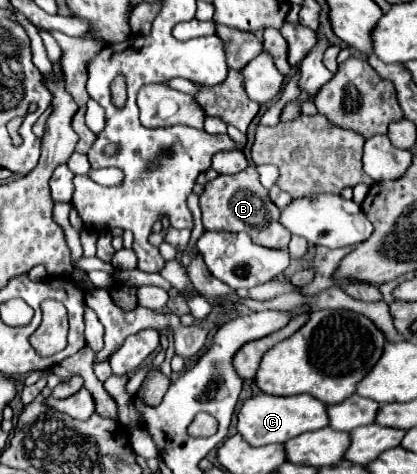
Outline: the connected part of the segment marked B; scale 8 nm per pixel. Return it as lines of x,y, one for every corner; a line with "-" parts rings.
246,167
236,175
218,175
210,183
206,183
204,197
200,197
200,209
206,231
244,231
258,245
272,249
288,247
290,233
278,223
280,209
270,201
268,189
260,185
256,167

